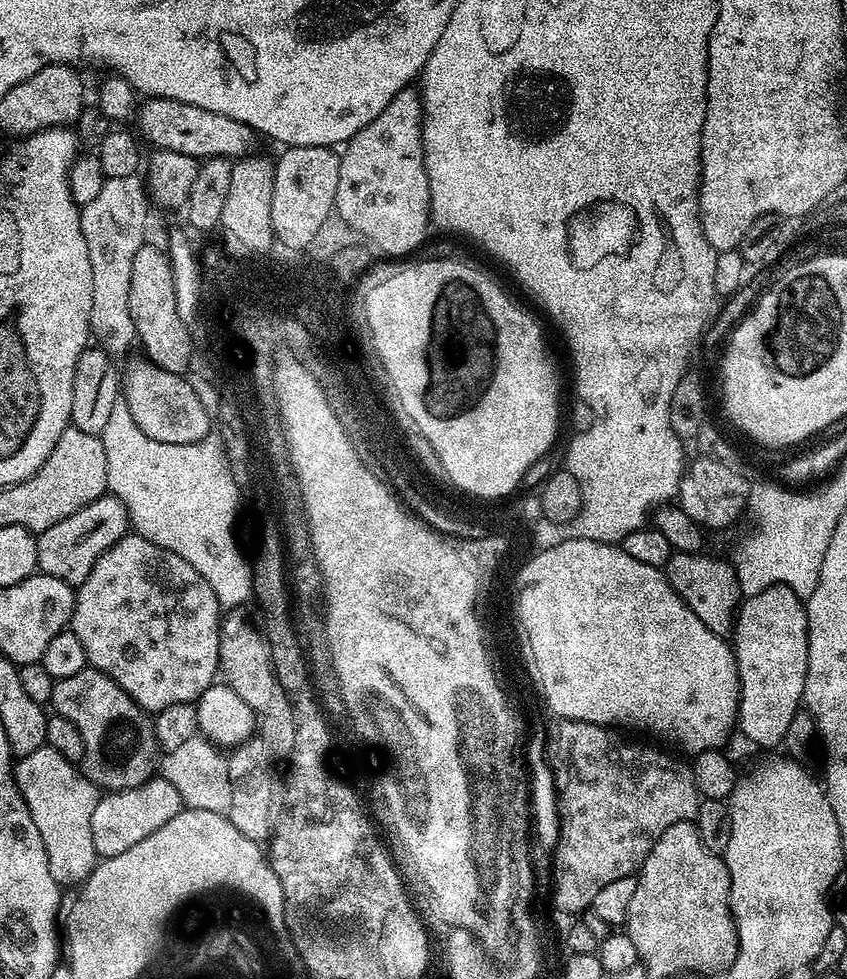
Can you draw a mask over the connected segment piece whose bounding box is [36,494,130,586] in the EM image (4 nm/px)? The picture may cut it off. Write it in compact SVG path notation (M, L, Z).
M105 494L94 502L82 506L82 510L74 510L70 518L62 518L58 526L50 526L50 530L36 536L38 546L37 569L43 575L53 576L62 582L79 586L86 582L90 570L94 570L94 562L110 546L114 546L123 536L129 535L130 521L126 506L116 496Z

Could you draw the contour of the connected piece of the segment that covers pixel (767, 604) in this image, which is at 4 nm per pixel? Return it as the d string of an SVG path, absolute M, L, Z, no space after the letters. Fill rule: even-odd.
M776 584L773 588L762 590L756 596L749 596L741 603L736 613L734 625L734 639L731 641L732 651L736 653L736 665L738 666L738 678L740 679L740 709L736 715L739 735L744 735L752 744L761 744L764 750L772 750L775 746L783 745L784 735L790 727L796 712L801 711L804 698L804 687L806 686L806 670L808 669L808 610L805 601L794 590L784 587L783 584Z

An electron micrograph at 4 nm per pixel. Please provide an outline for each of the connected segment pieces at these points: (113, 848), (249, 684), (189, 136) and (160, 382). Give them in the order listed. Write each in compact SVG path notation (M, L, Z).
M159 778L150 779L130 790L104 792L90 817L90 835L94 837L97 857L123 854L125 850L130 850L130 846L142 842L142 838L150 838L154 830L162 830L162 826L166 826L166 822L170 822L170 818L174 818L181 810L178 790L174 790L170 782Z
M232 610L220 621L220 672L223 679L258 714L268 714L277 707L285 694L276 681L272 669L272 659L268 653L268 643L257 625L248 621L244 610Z
M161 96L148 98L139 105L138 121L140 120L139 135L149 140L153 149L174 150L178 154L196 157L197 161L203 162L214 156L225 158L243 158L253 151L252 139L254 133L250 126L238 122L234 118L226 118L226 114L214 114L214 110L202 110L202 106L190 106L186 102L174 102Z
M129 359L124 365L129 364L122 368L122 404L126 412L128 407L127 415L138 426L138 430L142 430L146 438L154 438L154 442L163 444L193 444L205 439L209 435L208 427L210 429L213 427L214 420L208 407L200 401L198 394L192 389L191 379L185 378L179 372L162 370L153 360L139 359Z

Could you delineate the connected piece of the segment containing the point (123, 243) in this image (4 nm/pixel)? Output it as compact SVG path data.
M127 175L121 178L106 178L102 190L98 192L93 202L88 202L81 207L80 221L82 222L82 234L86 239L86 248L90 257L90 272L93 275L94 293L91 299L91 312L89 333L98 343L98 346L114 362L125 359L130 346L135 345L136 331L133 319L130 318L130 273L134 256L146 242L146 224L148 222L148 208L150 198L147 194L145 181L139 175Z

